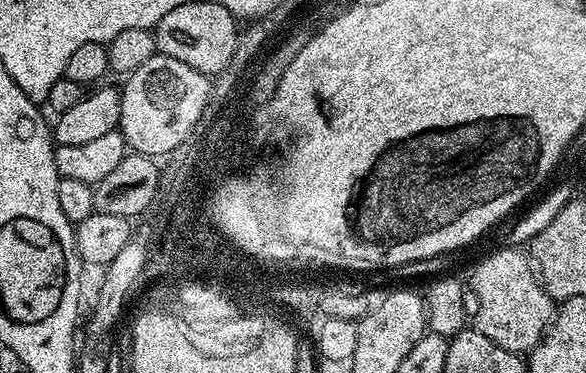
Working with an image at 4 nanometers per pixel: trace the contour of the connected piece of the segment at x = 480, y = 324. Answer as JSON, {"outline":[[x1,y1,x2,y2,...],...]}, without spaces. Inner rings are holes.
{"outline":[[502,249,487,255,473,270,471,294,472,297,473,294,477,297,477,315,474,318,472,315,471,322,476,330,487,336,487,340,495,340,499,348,507,348,507,352,525,356,539,345,541,337,549,329,549,324,555,317,555,302,541,285,540,277,531,265,530,259,520,249]]}

